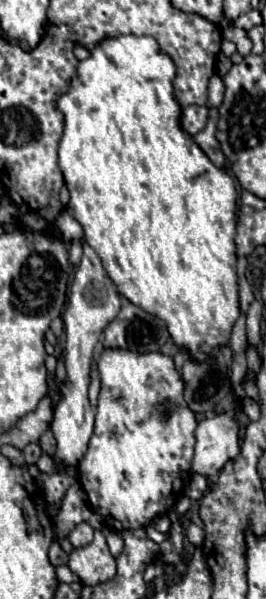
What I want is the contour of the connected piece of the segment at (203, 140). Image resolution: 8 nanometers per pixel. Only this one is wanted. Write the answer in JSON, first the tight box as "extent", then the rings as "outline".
{"extent":[194,108,224,168],"outline":[[[210,108],[208,124],[206,124],[204,130],[200,130],[200,134],[194,136],[194,142],[204,150],[204,154],[206,154],[218,168],[222,168],[222,164],[224,164],[224,154],[222,154],[220,144],[218,144],[218,140],[216,140],[216,136],[214,136],[214,132],[216,132],[216,120],[218,120],[218,112],[216,112],[216,108]]]}

